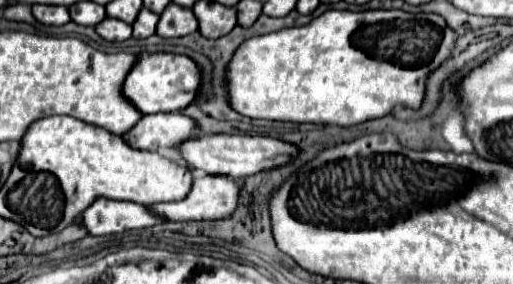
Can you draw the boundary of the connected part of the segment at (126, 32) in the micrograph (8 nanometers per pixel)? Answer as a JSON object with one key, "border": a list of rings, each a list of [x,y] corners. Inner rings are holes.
{"border":[[[105,18],[99,26],[95,26],[95,30],[105,40],[127,40],[131,36],[131,26],[117,18]]]}

